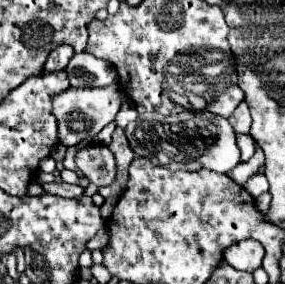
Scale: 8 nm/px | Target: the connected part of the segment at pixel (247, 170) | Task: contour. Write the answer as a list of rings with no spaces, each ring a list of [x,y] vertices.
[[[257,151],[257,153],[253,155],[253,159],[249,159],[247,163],[239,163],[239,165],[229,173],[229,177],[231,177],[235,183],[245,185],[247,179],[249,179],[253,173],[257,173],[259,167],[261,167],[261,151]]]

